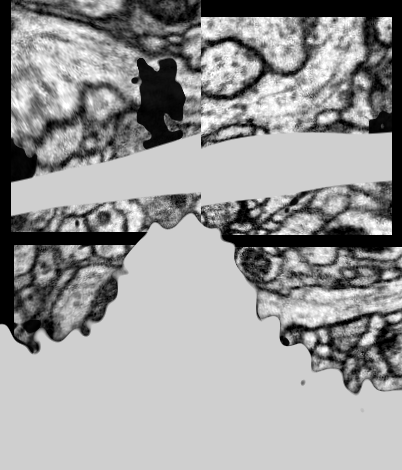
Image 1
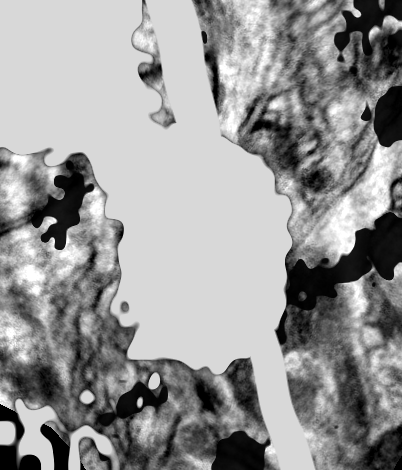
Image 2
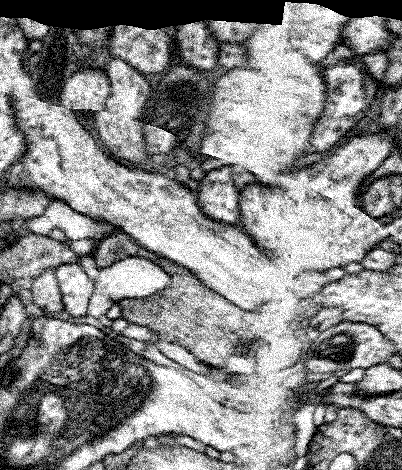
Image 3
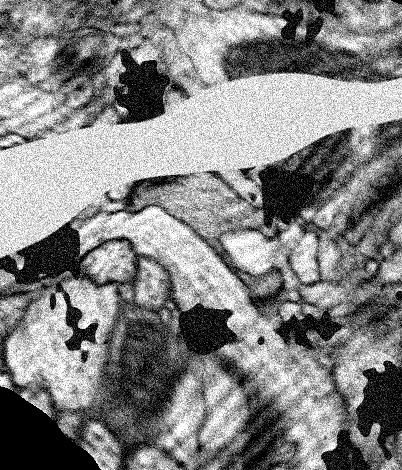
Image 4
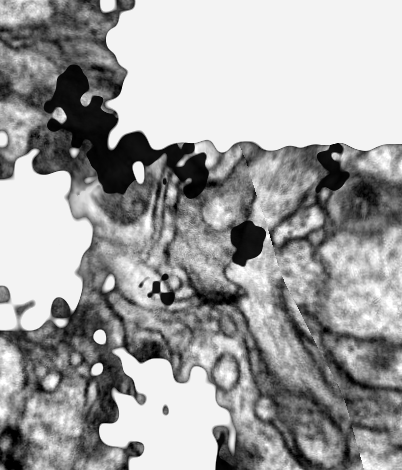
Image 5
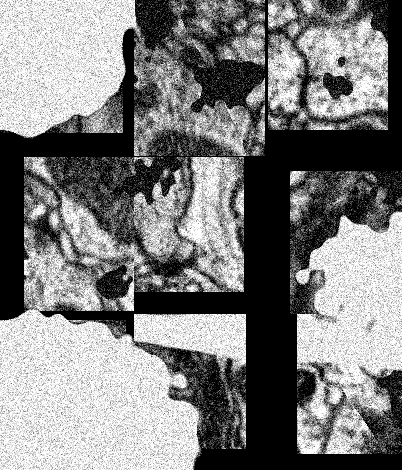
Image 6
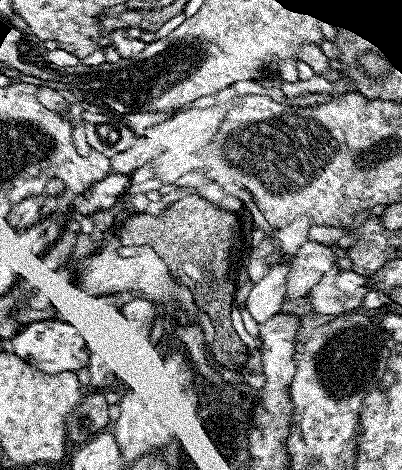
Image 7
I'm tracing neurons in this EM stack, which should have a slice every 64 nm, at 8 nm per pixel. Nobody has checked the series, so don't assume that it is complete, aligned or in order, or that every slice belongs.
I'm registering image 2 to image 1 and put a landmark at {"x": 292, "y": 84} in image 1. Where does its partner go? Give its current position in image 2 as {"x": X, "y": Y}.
{"x": 240, "y": 50}

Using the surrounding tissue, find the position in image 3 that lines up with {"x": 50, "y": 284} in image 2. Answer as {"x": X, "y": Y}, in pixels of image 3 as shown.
{"x": 42, "y": 180}

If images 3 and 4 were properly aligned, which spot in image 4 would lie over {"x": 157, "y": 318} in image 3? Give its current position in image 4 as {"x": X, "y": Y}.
{"x": 249, "y": 212}

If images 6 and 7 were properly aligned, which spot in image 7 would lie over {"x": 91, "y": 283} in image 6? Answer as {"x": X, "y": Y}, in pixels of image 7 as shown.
{"x": 200, "y": 98}

